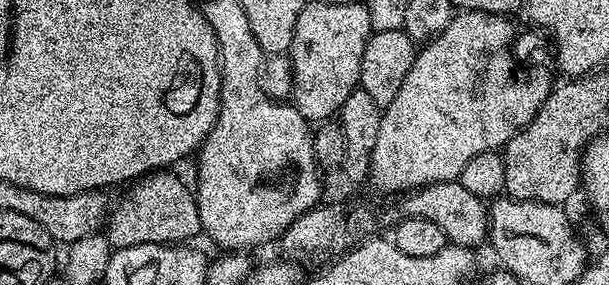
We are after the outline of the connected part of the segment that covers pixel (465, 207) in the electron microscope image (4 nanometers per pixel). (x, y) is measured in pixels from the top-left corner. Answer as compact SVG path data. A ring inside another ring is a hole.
M459 179L431 183L424 185L422 189L410 189L408 193L398 196L396 201L397 206L385 213L389 223L396 223L402 217L431 219L431 223L437 224L442 229L448 244L462 245L465 249L477 247L480 241L484 242L489 236L489 210L486 202L471 195L471 191L467 191L467 187L463 187Z

